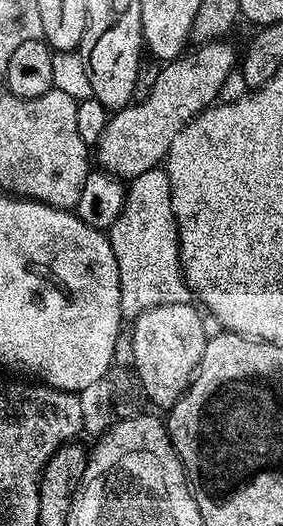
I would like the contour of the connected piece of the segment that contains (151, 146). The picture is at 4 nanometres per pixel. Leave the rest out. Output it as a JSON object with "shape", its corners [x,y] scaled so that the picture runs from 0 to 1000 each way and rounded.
{"shape":[[[813,76],[735,78],[707,84],[693,101],[664,99],[643,108],[594,116],[555,137],[551,156],[527,173],[527,184],[509,194],[473,194],[431,207],[396,213],[378,224],[371,257],[357,257],[346,276],[332,278],[329,298],[350,304],[346,319],[367,329],[392,329],[424,340],[466,340],[572,316],[611,264],[625,264],[625,249],[640,249],[671,234],[671,219],[763,198],[795,150],[837,124],[837,101],[813,86]]]}

